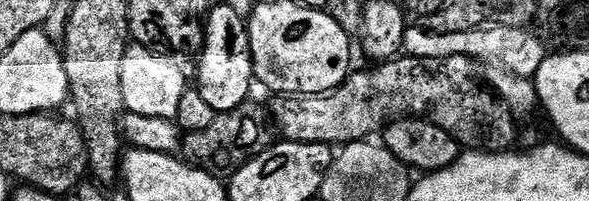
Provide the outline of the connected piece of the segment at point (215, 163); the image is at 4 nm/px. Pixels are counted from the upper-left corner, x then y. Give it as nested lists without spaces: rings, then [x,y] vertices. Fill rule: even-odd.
[[[255,100],[241,102],[234,110],[218,112],[214,121],[203,131],[187,133],[184,138],[185,161],[201,166],[219,176],[233,175],[245,162],[262,154],[275,141],[270,111]]]

